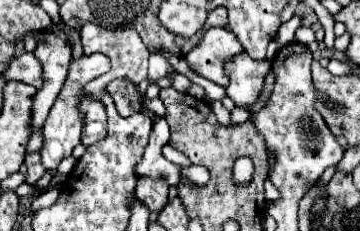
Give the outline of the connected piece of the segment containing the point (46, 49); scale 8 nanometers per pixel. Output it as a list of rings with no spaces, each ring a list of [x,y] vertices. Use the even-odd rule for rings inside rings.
[[[50,26],[46,30],[46,34],[48,32],[50,32],[50,42],[42,42],[34,50],[34,56],[42,64],[44,84],[32,100],[30,132],[40,132],[42,130],[46,114],[50,112],[50,106],[54,104],[54,100],[56,100],[64,80],[66,80],[68,64],[70,64],[70,58],[72,58],[72,50],[70,50],[66,34],[56,26]]]

